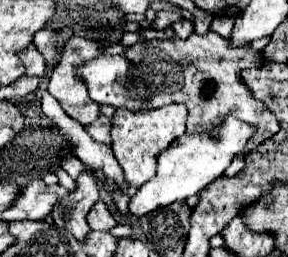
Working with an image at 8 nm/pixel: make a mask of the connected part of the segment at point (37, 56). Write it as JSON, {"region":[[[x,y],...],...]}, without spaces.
{"region":[[[30,43],[26,49],[20,51],[20,59],[24,61],[24,65],[28,69],[28,75],[36,75],[36,77],[42,77],[44,75],[46,61],[44,61],[42,53],[36,49],[34,43]]]}

